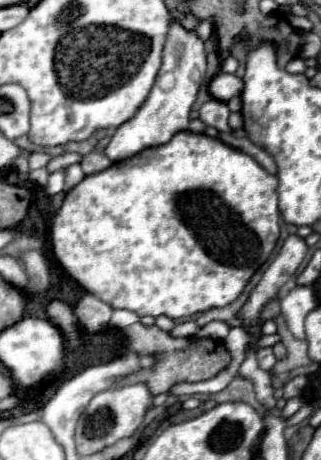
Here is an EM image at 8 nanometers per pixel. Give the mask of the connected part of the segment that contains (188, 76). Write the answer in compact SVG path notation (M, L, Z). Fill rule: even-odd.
M176 19L170 27L164 55L162 55L162 67L158 71L158 77L154 81L154 87L144 101L144 105L136 111L136 115L122 123L116 133L112 135L110 143L104 147L104 155L118 163L122 159L128 159L132 155L138 155L140 151L156 145L168 143L178 131L186 131L190 123L190 109L196 101L198 87L206 73L206 51L204 43L196 37L194 31L186 31Z

